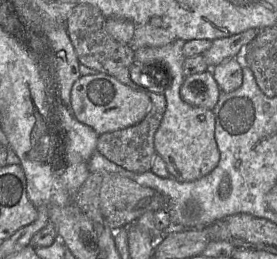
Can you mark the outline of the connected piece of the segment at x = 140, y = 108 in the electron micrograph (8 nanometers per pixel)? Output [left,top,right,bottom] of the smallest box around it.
[70,72,151,135]

